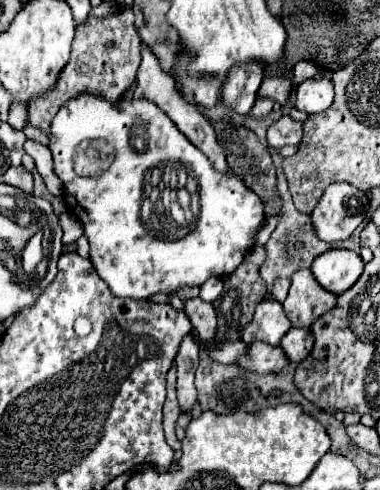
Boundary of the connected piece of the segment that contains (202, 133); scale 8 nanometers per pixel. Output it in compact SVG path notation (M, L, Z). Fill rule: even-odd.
M144 48L142 50L142 62L140 62L140 68L138 68L138 74L136 74L136 88L134 88L134 94L132 98L140 100L140 98L150 98L150 102L156 102L160 106L160 110L164 110L164 114L168 114L172 118L172 122L176 124L176 128L196 146L200 148L208 160L212 162L212 166L216 166L216 170L220 172L226 172L228 166L224 162L224 152L216 140L216 132L212 128L212 124L198 112L198 108L194 108L192 104L188 104L180 92L176 90L174 86L174 80L160 68L160 62L158 58L154 56L154 52L150 48Z

